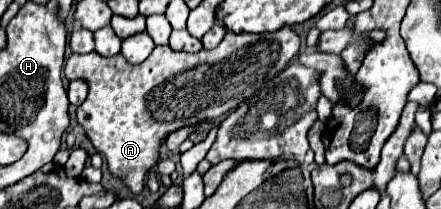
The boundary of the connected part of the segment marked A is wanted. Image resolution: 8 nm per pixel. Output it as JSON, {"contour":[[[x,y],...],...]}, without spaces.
{"contour":[[[286,25],[274,33],[232,33],[228,31],[224,41],[216,49],[202,49],[198,53],[174,51],[170,47],[154,47],[150,57],[140,65],[128,63],[120,53],[112,57],[104,57],[96,51],[86,55],[72,53],[66,61],[64,73],[76,73],[78,79],[88,81],[88,97],[78,107],[78,123],[84,127],[88,139],[98,149],[98,153],[106,159],[108,169],[114,177],[122,179],[122,183],[132,193],[142,193],[148,171],[158,161],[158,151],[162,141],[176,129],[200,123],[204,119],[214,119],[224,115],[226,111],[238,107],[246,99],[250,99],[264,83],[276,77],[298,53],[300,37]]]}

